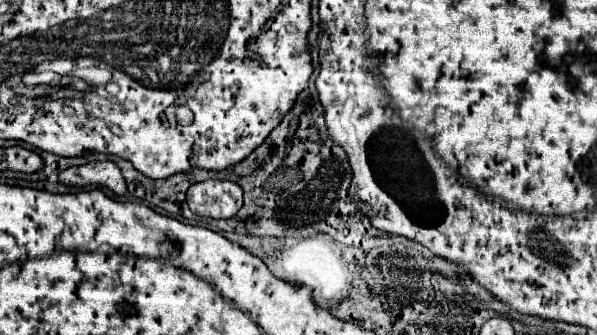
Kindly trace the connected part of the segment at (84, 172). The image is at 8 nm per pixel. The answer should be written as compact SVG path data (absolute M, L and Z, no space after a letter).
M90 162L86 166L68 168L68 170L60 172L60 182L70 184L70 186L102 184L118 196L122 196L126 192L126 182L122 178L120 168L114 162Z

